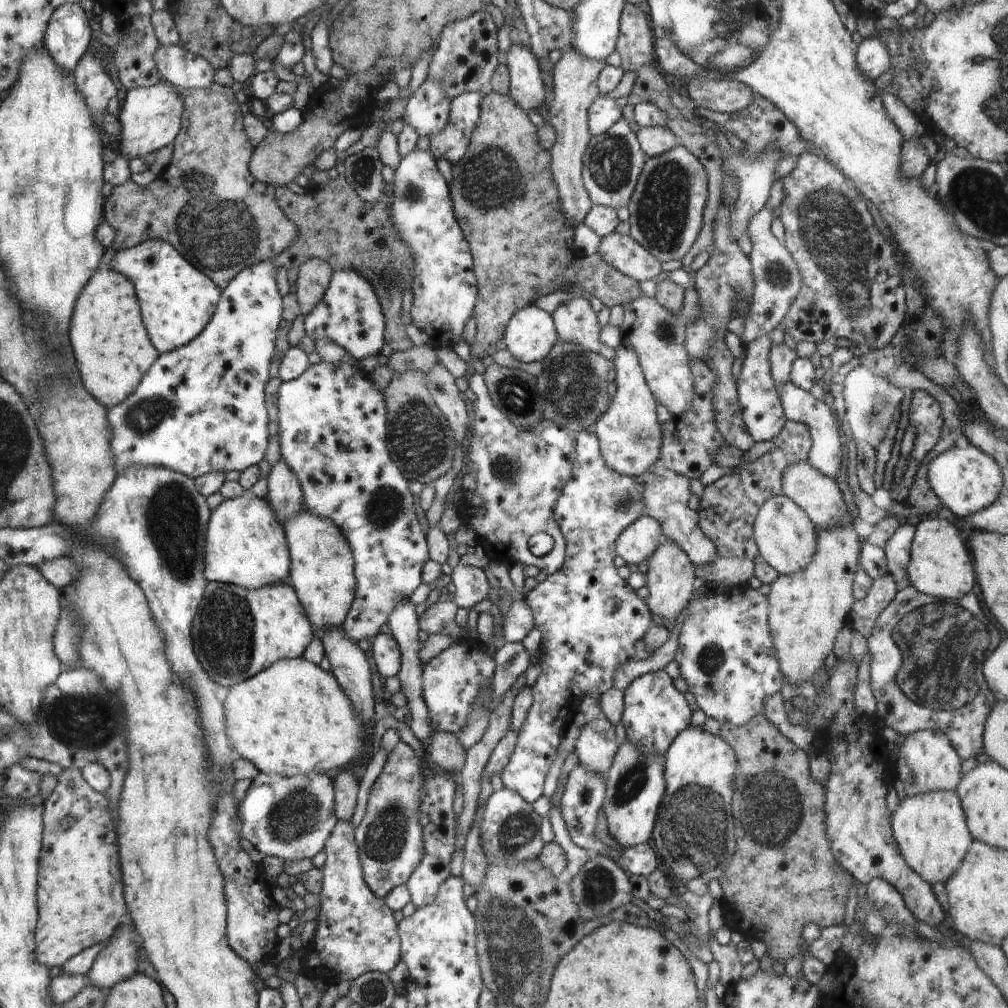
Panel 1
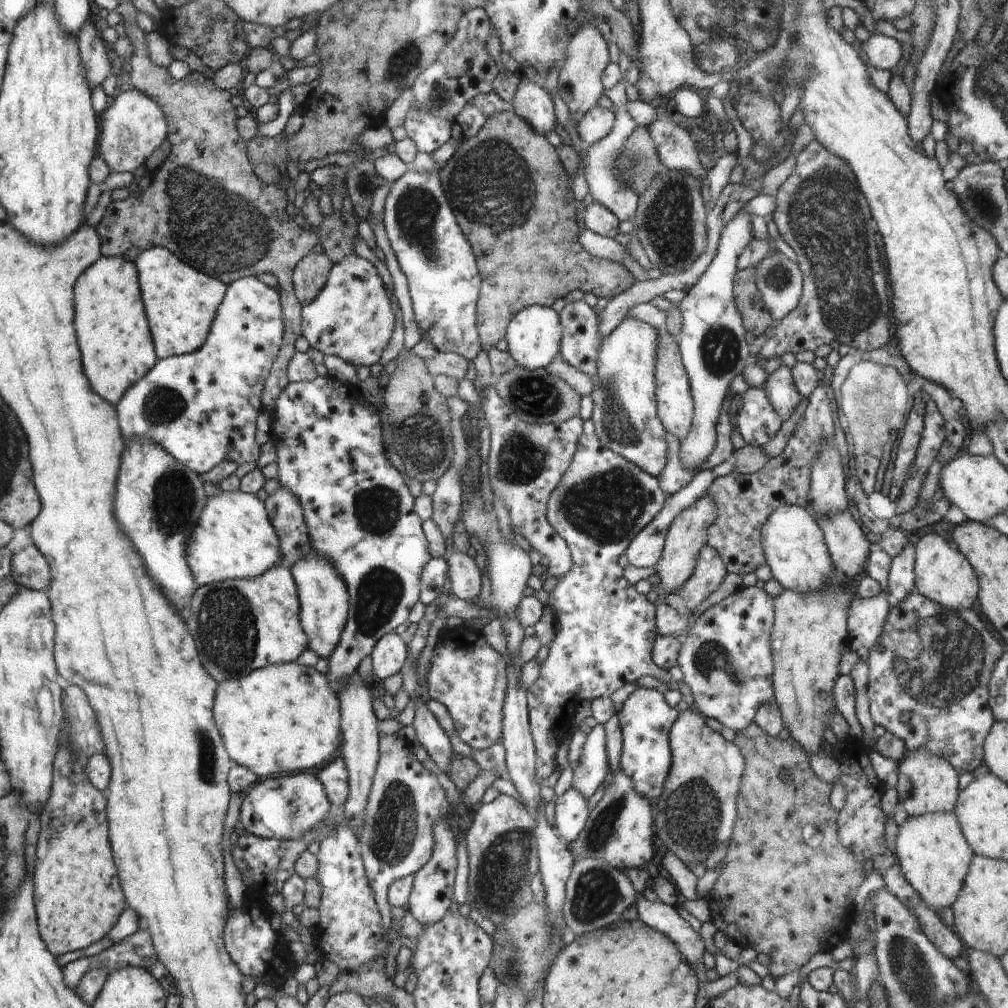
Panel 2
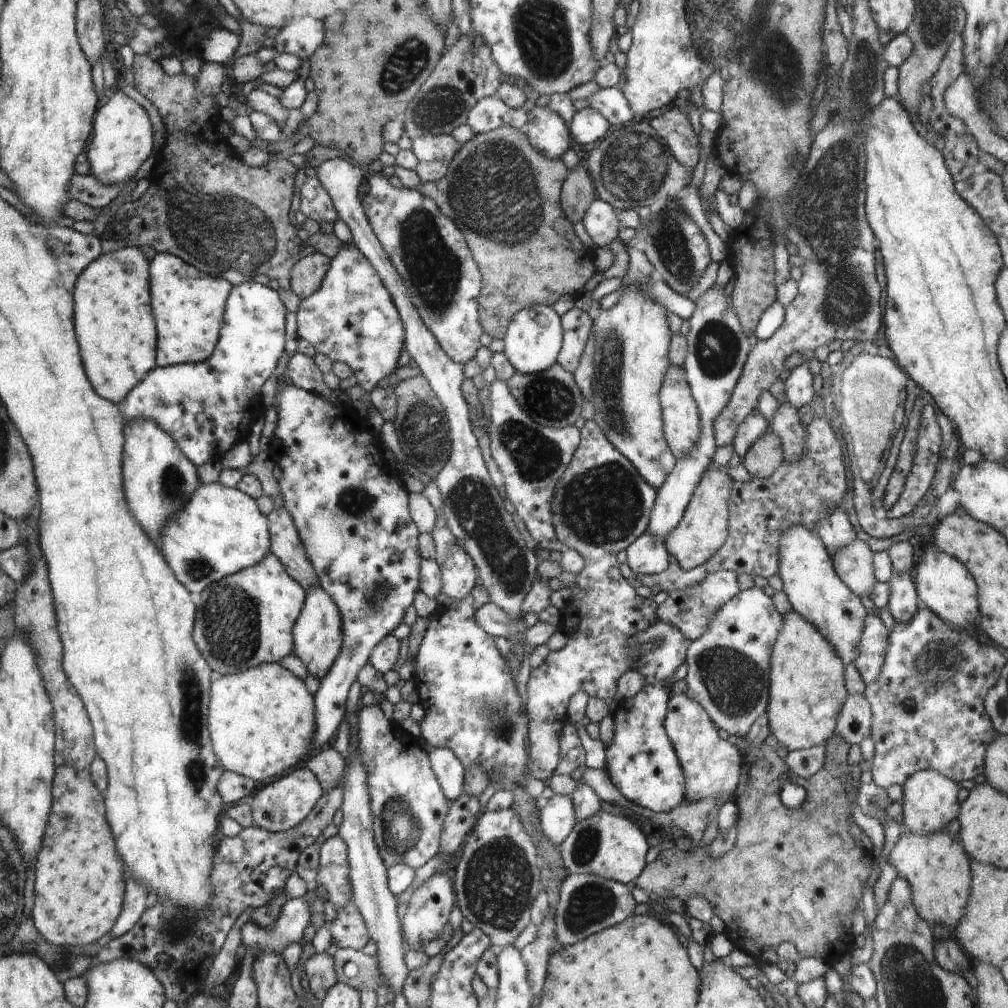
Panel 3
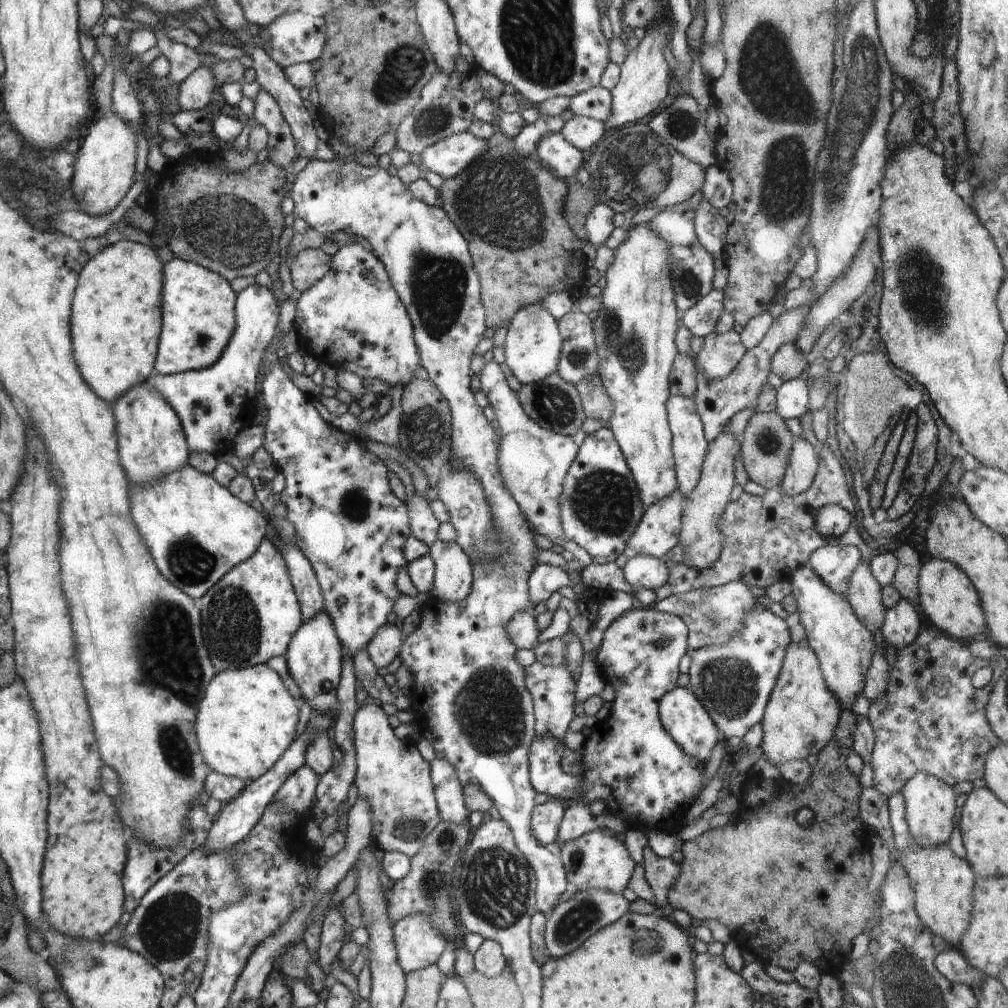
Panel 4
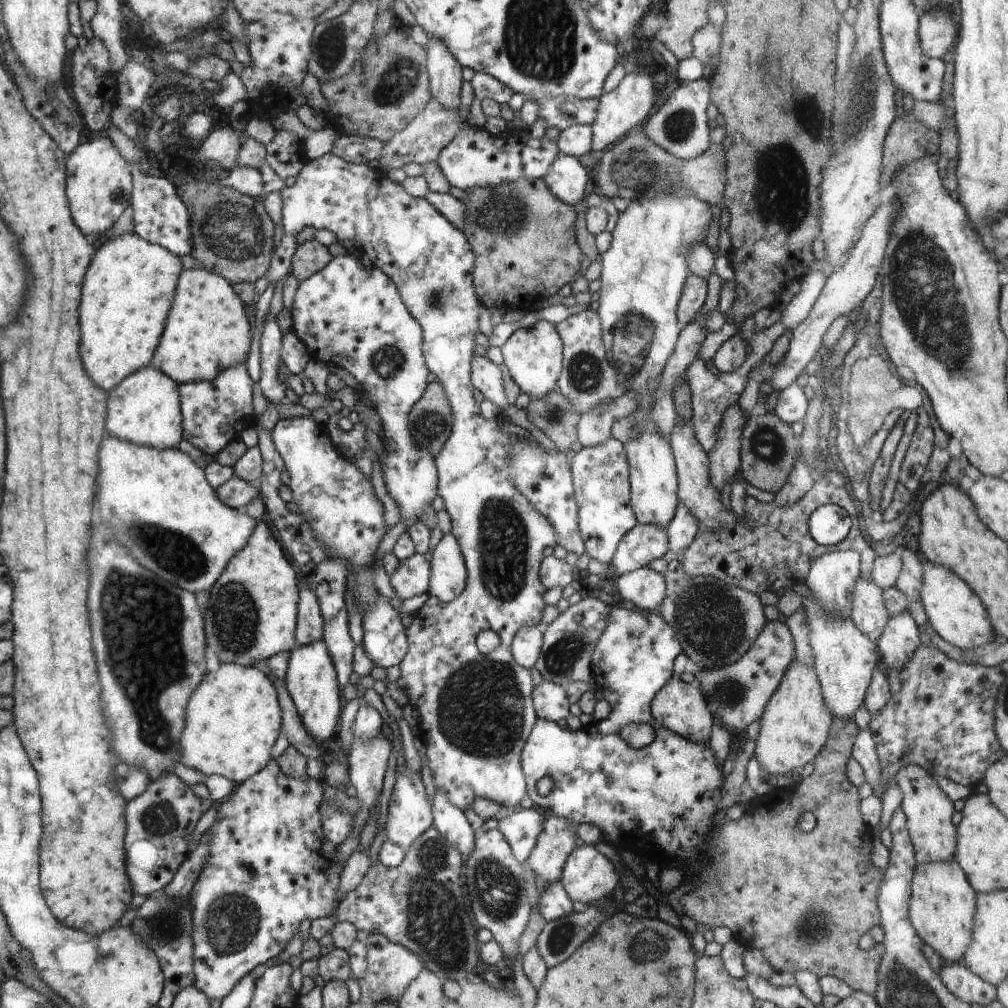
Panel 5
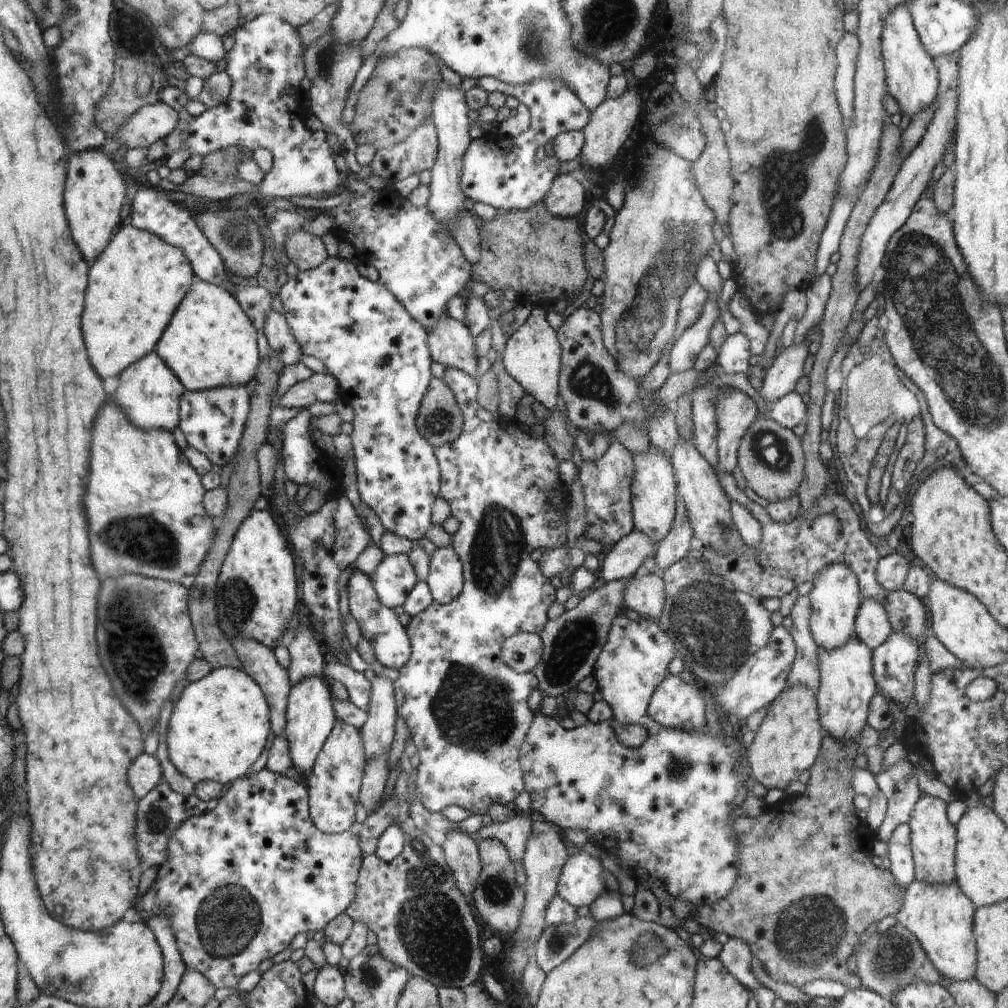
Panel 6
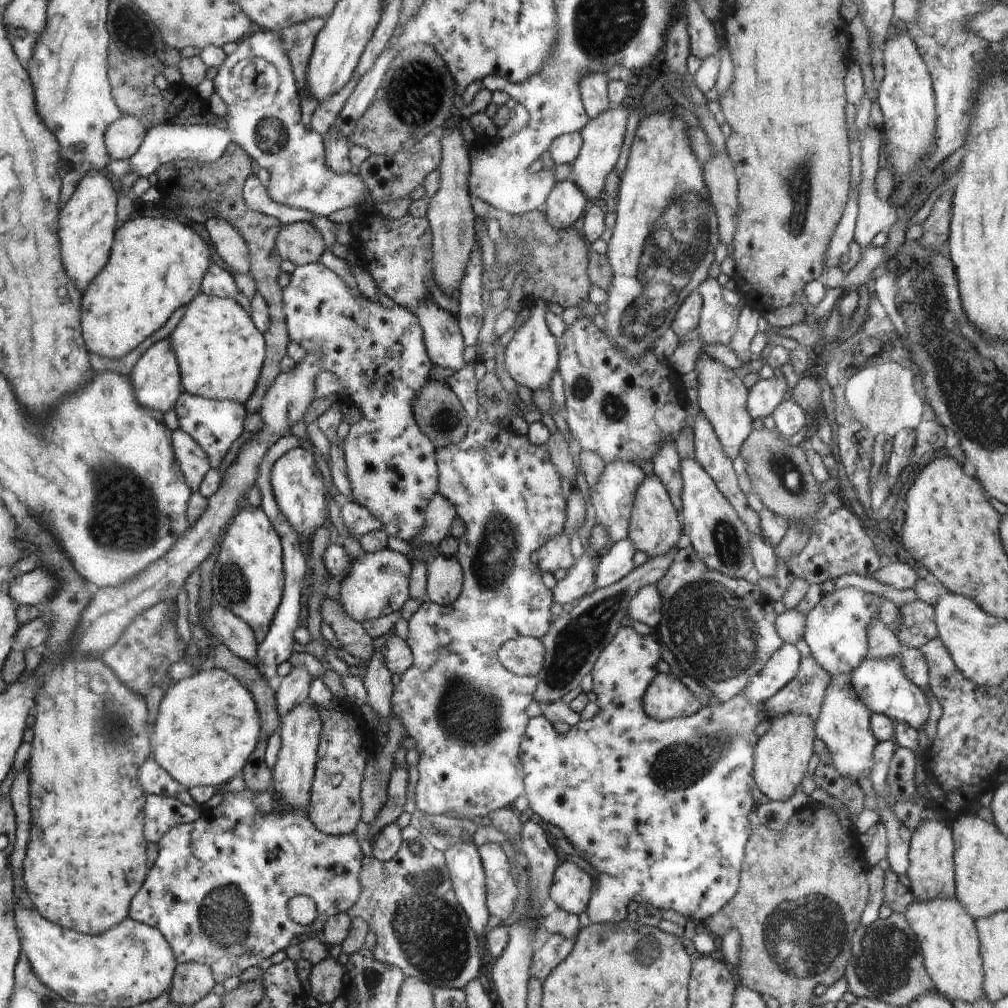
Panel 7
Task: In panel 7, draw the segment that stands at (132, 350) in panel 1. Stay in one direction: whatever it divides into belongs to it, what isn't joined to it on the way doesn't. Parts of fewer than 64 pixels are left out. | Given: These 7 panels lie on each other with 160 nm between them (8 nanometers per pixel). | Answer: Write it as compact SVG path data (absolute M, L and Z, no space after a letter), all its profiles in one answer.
M172 215L169 217L159 216L159 217L137 217L132 218L132 220L127 220L121 227L116 230L115 246L112 249L112 254L110 254L108 262L103 270L92 280L88 288L83 292L83 306L82 306L82 333L83 338L86 342L86 347L88 351L94 352L94 355L106 356L106 360L109 359L122 359L124 354L128 354L130 350L134 350L142 340L146 340L150 334L154 334L160 326L164 326L164 322L172 316L172 312L176 308L181 306L186 306L188 302L192 300L202 292L202 284L204 282L205 275L208 274L210 266L210 250L206 246L206 242L200 238L200 234L196 233L194 228L189 225L185 225L180 218L175 218Z

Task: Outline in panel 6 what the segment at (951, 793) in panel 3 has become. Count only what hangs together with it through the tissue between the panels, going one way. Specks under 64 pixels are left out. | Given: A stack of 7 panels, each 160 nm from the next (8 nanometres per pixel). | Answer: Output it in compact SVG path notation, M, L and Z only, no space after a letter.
M932 795L922 796L914 805L909 818L911 851L915 866L915 879L933 885L949 885L955 880L956 829L946 816L947 803Z

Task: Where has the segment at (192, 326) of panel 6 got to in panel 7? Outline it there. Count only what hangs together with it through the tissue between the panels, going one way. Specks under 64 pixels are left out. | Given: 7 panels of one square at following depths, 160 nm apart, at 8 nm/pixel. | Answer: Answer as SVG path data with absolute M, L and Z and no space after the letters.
M200 292L192 300L180 323L168 336L182 370L183 391L207 399L236 401L241 405L252 397L265 364L264 354L267 354L265 336L262 336L262 331L256 330L252 319L250 311L233 298L215 297Z

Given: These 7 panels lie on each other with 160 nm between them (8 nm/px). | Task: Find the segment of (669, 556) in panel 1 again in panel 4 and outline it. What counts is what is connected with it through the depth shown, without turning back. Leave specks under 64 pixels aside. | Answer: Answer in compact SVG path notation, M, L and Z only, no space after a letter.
M727 425L709 443L700 480L687 498L688 505L681 518L679 543L685 548L685 561L699 571L708 568L719 557L723 536L718 529L718 521L726 505L736 494L734 461L739 456L740 449L739 436L730 432Z

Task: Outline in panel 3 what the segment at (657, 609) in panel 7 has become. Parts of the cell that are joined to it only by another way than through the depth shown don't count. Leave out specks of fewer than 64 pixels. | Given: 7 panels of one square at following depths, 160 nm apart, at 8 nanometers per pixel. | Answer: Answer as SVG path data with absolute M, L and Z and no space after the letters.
M648 532L642 533L626 549L628 566L636 574L658 574L669 565L669 552L664 541Z

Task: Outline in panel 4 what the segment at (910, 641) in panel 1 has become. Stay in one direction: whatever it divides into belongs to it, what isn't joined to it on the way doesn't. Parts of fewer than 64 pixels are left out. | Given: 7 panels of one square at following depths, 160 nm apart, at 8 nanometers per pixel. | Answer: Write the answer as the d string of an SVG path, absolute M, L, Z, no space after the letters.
M936 628L919 632L912 644L900 648L895 653L896 664L890 668L885 694L870 703L866 717L874 729L876 739L870 764L873 768L873 787L881 795L891 799L901 792L905 782L915 772L931 774L949 785L982 778L988 751L1001 743L986 718L986 703L1004 668L992 668L991 681L984 687L974 688L972 685L974 672L968 672L966 668L976 670L984 666L990 668L991 660L973 658L966 645L948 635L940 634Z

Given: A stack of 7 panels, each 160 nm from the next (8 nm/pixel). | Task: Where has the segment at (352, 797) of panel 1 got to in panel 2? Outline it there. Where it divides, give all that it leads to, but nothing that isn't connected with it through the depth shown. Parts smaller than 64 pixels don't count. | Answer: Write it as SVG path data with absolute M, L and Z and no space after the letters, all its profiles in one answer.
M338 757L315 773L319 781L323 783L323 789L331 801L331 806L341 811L349 791L349 776L344 759Z

